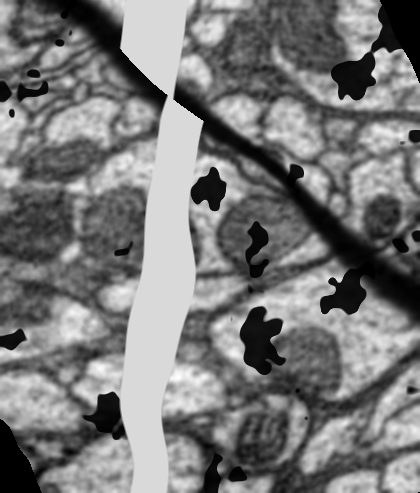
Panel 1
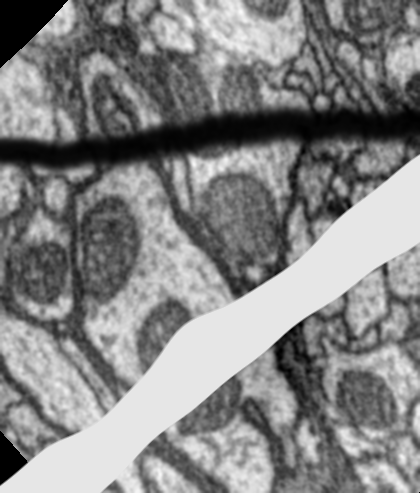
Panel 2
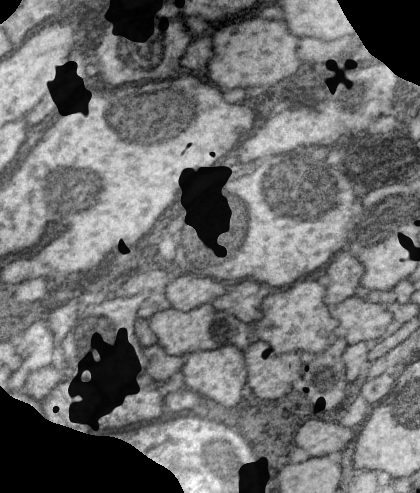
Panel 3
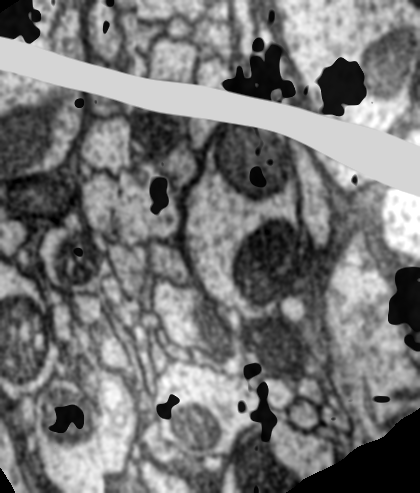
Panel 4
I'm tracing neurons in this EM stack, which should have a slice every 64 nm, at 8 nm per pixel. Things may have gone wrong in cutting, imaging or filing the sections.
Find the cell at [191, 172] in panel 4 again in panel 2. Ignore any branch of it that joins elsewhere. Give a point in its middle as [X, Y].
[314, 178]

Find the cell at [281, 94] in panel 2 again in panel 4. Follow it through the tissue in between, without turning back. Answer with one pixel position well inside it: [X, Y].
[176, 308]

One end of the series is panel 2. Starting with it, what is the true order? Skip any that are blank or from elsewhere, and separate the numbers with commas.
2, 3, 1, 4

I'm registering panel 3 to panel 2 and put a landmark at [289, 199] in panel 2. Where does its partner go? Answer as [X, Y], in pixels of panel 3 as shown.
[229, 279]

